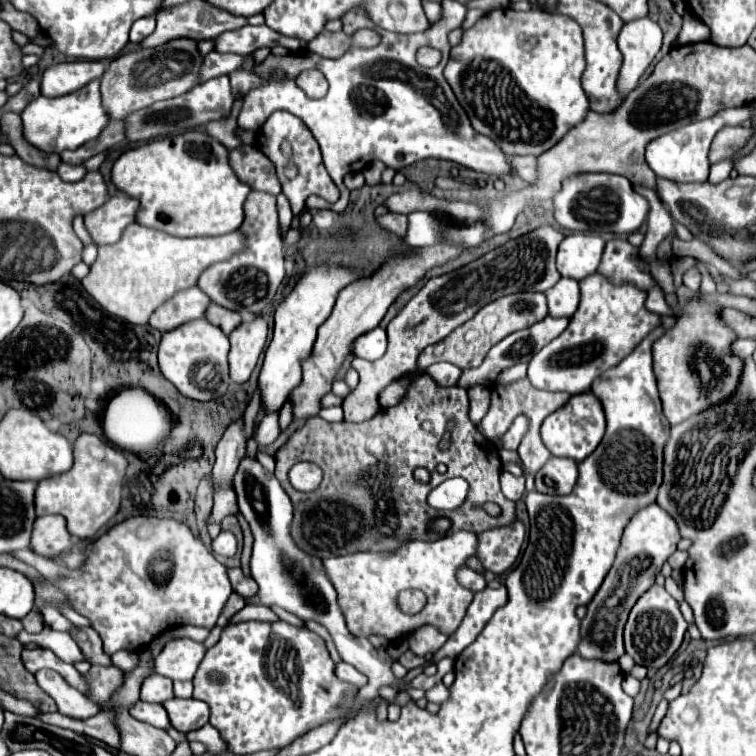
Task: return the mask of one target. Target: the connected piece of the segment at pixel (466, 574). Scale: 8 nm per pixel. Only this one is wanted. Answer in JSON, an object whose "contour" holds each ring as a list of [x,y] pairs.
{"contour":[[[468,566],[464,567],[464,569],[459,569],[457,577],[458,582],[473,593],[481,591],[487,586],[484,576],[478,574]]]}

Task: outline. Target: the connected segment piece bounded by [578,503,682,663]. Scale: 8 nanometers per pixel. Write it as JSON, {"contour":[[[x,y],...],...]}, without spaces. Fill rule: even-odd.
{"contour":[[[652,503],[634,513],[634,517],[624,529],[616,561],[608,571],[598,593],[588,603],[588,613],[580,623],[580,643],[578,643],[580,657],[604,659],[606,663],[616,663],[624,655],[622,629],[628,619],[628,613],[638,601],[638,597],[650,589],[650,585],[654,583],[656,575],[662,569],[662,563],[676,551],[676,543],[680,539],[682,537],[678,525],[674,523],[674,517],[668,511],[664,511],[658,503]]]}

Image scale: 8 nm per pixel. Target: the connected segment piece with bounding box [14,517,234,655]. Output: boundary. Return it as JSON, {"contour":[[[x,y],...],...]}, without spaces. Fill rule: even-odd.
{"contour":[[[130,517],[114,525],[108,533],[96,539],[86,547],[86,563],[78,571],[68,571],[50,559],[34,555],[32,549],[16,551],[14,557],[32,565],[40,575],[46,575],[68,595],[80,595],[80,613],[84,613],[92,623],[96,623],[96,633],[104,641],[104,651],[114,655],[116,651],[140,651],[154,637],[166,629],[178,625],[195,625],[198,627],[216,627],[218,617],[226,601],[232,595],[232,585],[228,579],[228,569],[196,539],[184,523],[174,519],[154,519],[154,517]]]}

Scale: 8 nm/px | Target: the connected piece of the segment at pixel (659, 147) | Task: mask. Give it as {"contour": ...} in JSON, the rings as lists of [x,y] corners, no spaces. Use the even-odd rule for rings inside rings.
{"contour":[[[740,107],[740,109],[724,109],[720,113],[716,113],[710,119],[704,121],[696,121],[690,125],[684,125],[680,129],[674,129],[654,141],[648,143],[646,147],[646,163],[650,165],[650,169],[664,179],[674,179],[674,181],[706,181],[708,179],[708,149],[712,143],[712,137],[716,135],[716,131],[720,131],[726,125],[740,125],[744,119],[750,119],[750,111],[748,107]]]}

